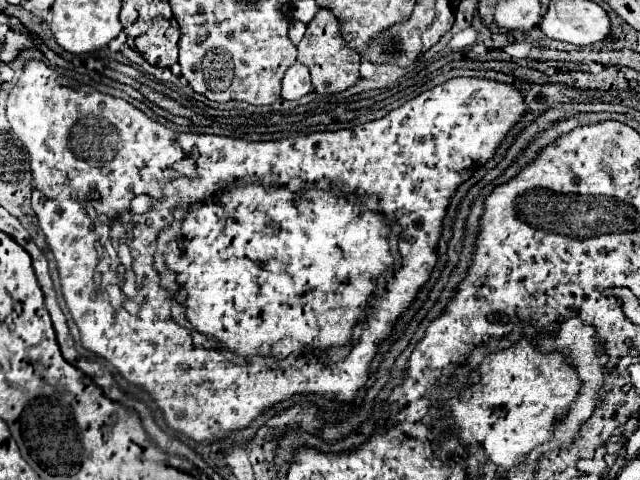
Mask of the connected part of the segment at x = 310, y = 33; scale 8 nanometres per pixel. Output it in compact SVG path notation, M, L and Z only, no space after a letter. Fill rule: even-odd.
M321 8L315 14L315 20L311 20L307 24L307 32L305 32L303 40L297 44L297 50L299 50L297 60L309 68L313 88L319 94L343 92L359 80L359 62L361 62L361 58L359 58L357 52L353 52L345 44L345 40L341 36L341 22L327 8Z

